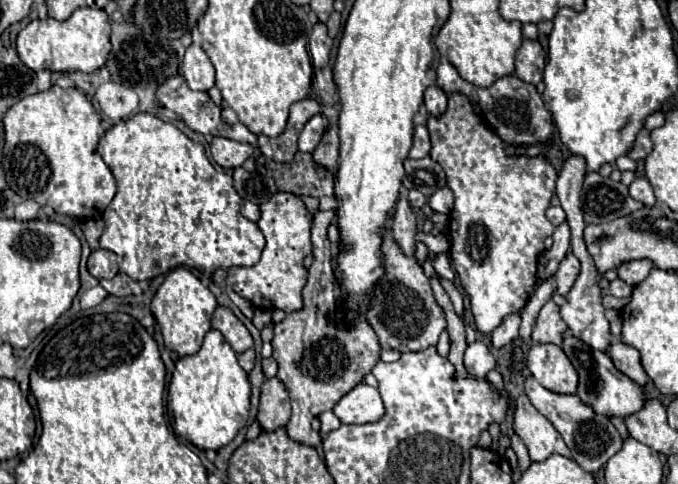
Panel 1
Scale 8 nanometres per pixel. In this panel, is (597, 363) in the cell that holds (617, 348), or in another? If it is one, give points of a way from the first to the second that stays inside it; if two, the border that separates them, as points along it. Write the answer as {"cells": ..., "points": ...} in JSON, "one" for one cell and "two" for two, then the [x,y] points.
{"cells":"two","points":[[606,352],[611,357],[613,364],[623,374],[630,376],[631,380],[644,387]]}

